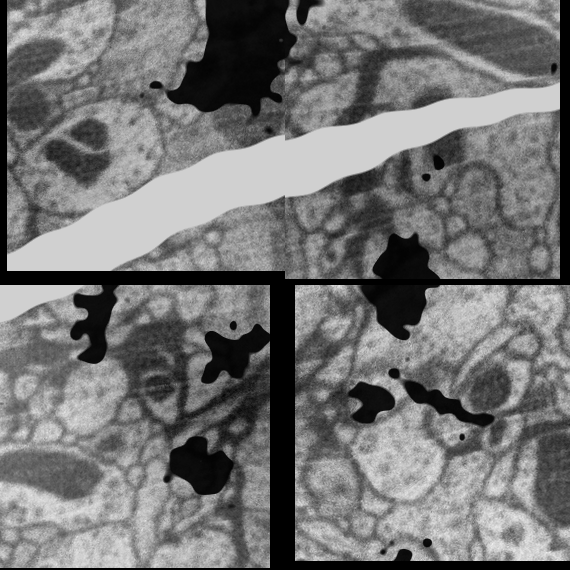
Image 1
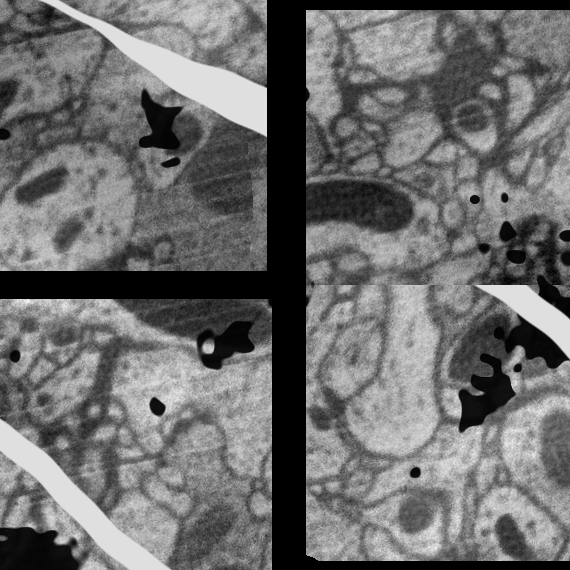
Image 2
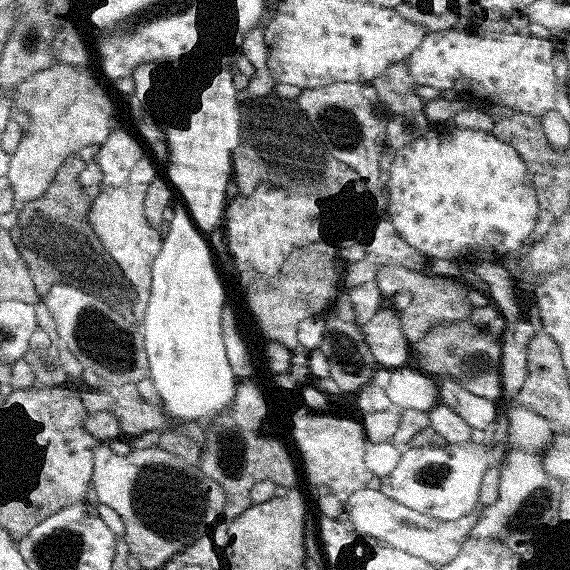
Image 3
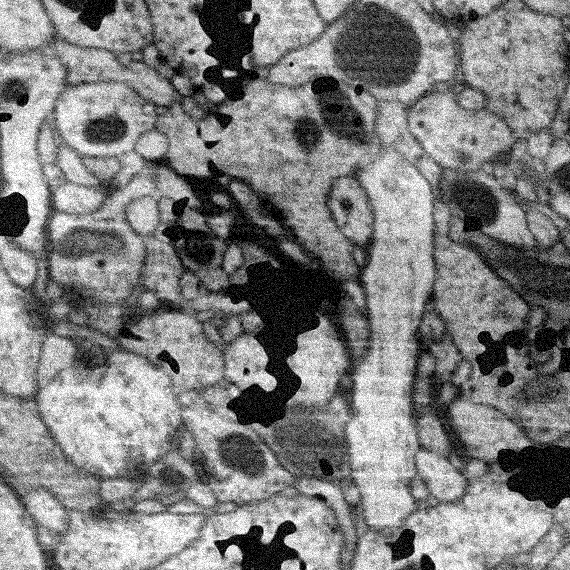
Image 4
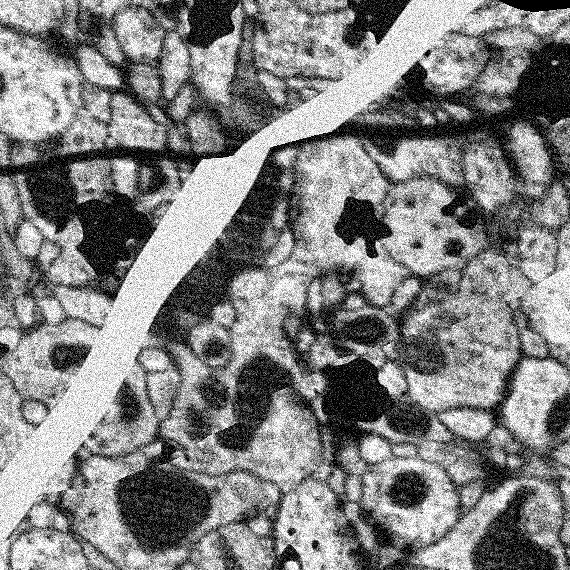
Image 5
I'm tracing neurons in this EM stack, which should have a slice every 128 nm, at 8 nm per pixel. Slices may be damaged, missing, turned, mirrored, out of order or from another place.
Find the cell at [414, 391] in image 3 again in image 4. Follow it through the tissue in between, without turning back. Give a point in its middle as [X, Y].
[144, 213]

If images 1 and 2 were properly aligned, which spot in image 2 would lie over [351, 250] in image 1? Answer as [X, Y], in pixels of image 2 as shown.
[46, 514]

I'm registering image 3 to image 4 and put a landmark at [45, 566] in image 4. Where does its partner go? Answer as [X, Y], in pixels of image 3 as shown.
[562, 52]

